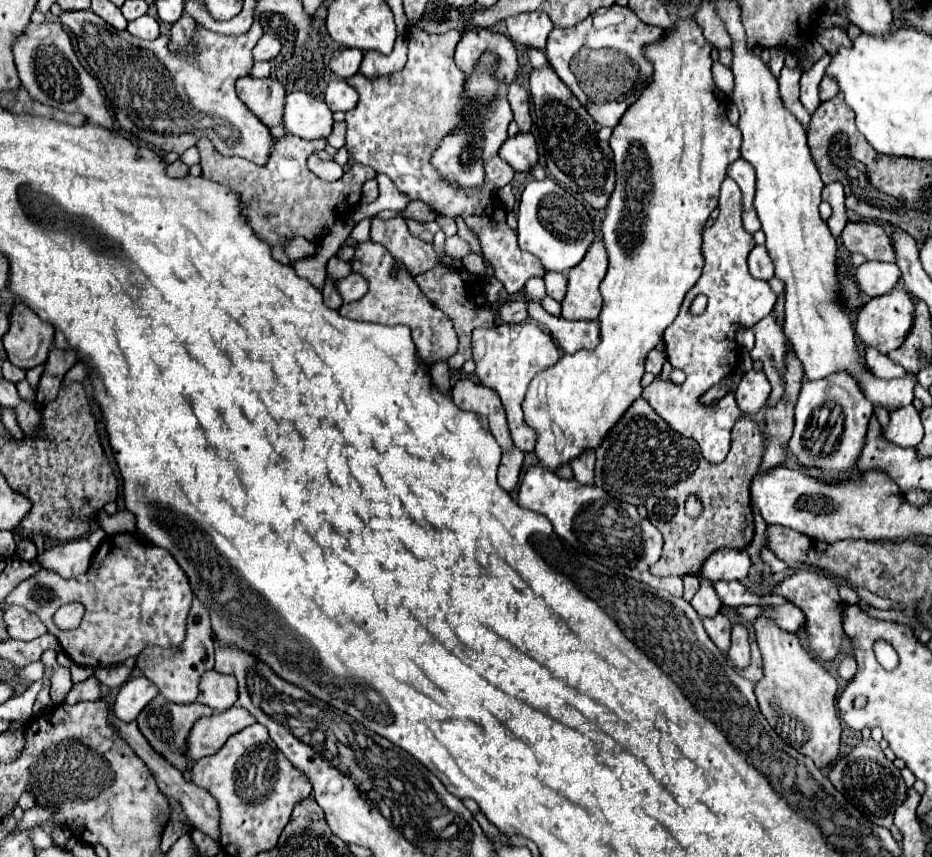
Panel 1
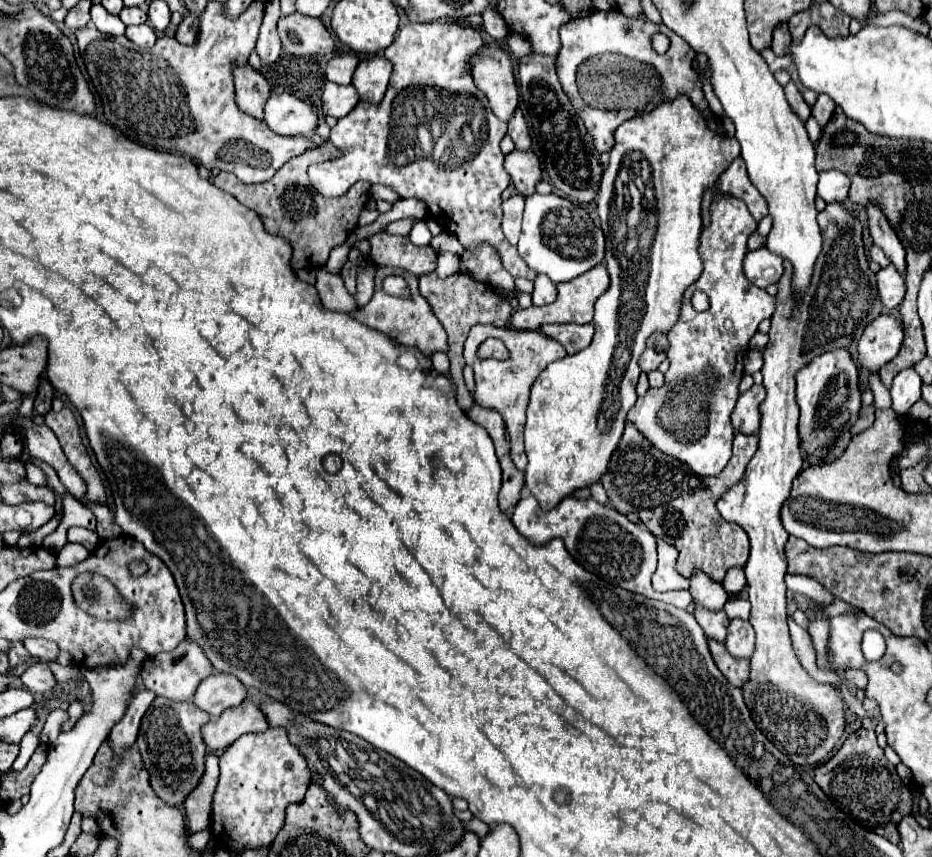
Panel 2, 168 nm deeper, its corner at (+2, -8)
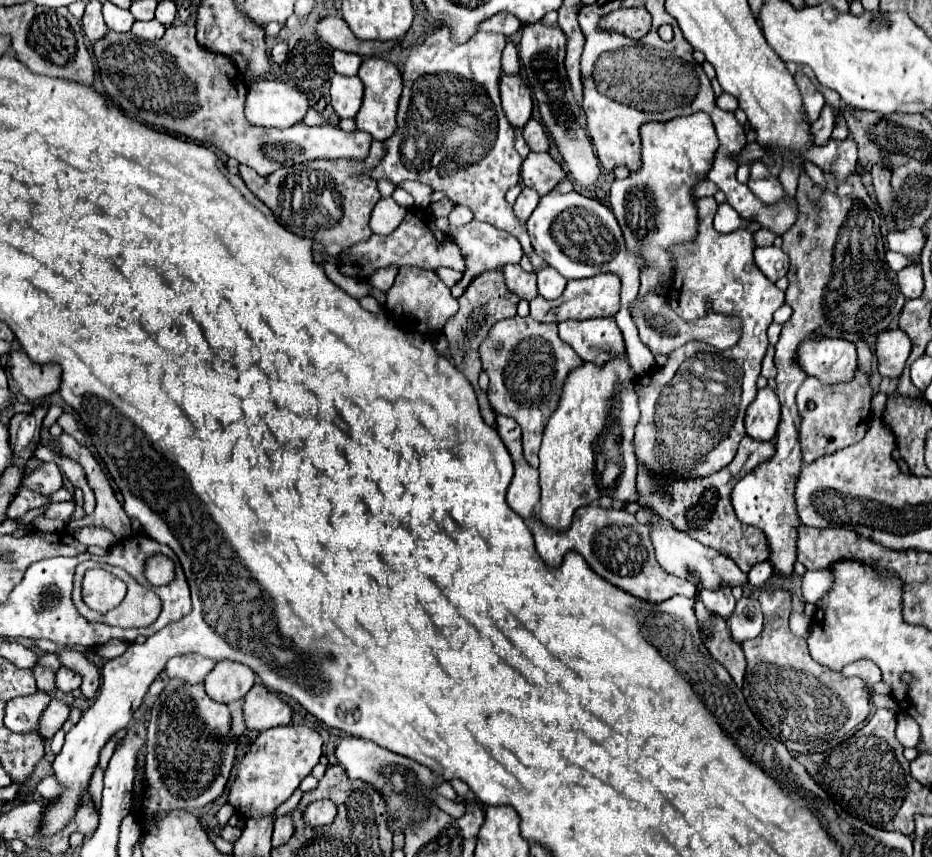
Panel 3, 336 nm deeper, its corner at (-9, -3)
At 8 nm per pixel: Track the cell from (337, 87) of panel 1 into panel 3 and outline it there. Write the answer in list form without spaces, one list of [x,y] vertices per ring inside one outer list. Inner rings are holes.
[[[334,74],[330,80],[330,96],[332,96],[332,106],[340,118],[354,118],[360,110],[362,104],[362,80],[358,76],[340,76]]]

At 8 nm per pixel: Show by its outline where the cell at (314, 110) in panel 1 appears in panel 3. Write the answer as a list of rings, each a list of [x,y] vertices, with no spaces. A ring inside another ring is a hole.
[[[268,78],[248,86],[244,114],[256,126],[288,128],[298,124],[308,108],[310,104],[300,90]]]

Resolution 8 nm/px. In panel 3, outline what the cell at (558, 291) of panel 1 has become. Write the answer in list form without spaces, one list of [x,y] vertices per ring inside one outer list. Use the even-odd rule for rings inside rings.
[[[544,266],[536,272],[536,276],[538,276],[538,292],[546,300],[556,300],[564,292],[566,278],[562,278],[558,272],[554,272],[554,268]]]

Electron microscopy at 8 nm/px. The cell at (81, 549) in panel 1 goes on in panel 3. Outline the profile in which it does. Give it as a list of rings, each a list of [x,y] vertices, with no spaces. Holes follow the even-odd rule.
[[[84,526],[84,528],[76,528],[74,530],[74,538],[78,542],[82,542],[84,546],[102,546],[102,548],[110,548],[114,544],[114,536],[112,532],[108,532],[102,526]]]

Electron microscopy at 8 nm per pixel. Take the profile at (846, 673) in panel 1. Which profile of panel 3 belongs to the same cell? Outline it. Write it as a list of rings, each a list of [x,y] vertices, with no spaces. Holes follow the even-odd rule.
[[[856,660],[852,664],[848,664],[844,670],[842,670],[844,676],[858,676],[862,678],[868,686],[876,684],[882,680],[882,674],[880,674],[880,668],[872,662],[872,660]]]

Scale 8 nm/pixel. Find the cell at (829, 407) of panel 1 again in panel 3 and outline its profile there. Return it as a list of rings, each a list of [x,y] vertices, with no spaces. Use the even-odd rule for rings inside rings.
[[[810,336],[800,344],[796,364],[824,384],[850,382],[856,368],[856,348],[844,338]]]

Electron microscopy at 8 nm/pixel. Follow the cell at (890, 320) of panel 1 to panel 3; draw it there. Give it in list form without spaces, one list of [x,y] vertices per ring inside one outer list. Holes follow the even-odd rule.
[[[886,330],[878,334],[876,356],[880,374],[886,378],[898,378],[906,366],[910,350],[910,338],[902,330]]]

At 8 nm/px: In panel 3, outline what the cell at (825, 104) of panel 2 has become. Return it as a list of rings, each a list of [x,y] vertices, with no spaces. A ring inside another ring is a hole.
[[[824,106],[820,118],[810,126],[810,134],[814,136],[814,144],[824,146],[830,140],[832,130],[834,130],[834,112],[830,106]]]

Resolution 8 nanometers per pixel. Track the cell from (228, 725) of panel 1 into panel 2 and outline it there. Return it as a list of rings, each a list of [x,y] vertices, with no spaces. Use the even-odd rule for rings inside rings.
[[[245,699],[239,707],[223,711],[217,721],[209,721],[207,725],[203,725],[201,733],[209,751],[223,751],[241,735],[267,729],[269,725],[261,709],[251,703],[251,699]]]

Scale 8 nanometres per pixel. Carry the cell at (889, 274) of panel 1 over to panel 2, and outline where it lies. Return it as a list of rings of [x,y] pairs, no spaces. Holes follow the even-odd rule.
[[[893,265],[877,271],[877,289],[885,309],[895,309],[905,297],[905,281]]]

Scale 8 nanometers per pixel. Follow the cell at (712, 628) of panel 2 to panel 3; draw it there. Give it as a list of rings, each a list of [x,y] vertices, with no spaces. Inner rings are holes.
[[[722,586],[716,590],[700,590],[700,600],[706,604],[708,610],[712,610],[722,618],[730,618],[736,604],[730,586]]]

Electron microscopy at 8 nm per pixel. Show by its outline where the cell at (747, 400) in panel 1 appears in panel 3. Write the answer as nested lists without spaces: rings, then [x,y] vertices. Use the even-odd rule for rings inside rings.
[[[770,388],[758,390],[756,400],[746,410],[746,434],[760,442],[770,442],[776,436],[780,422],[780,402]]]

